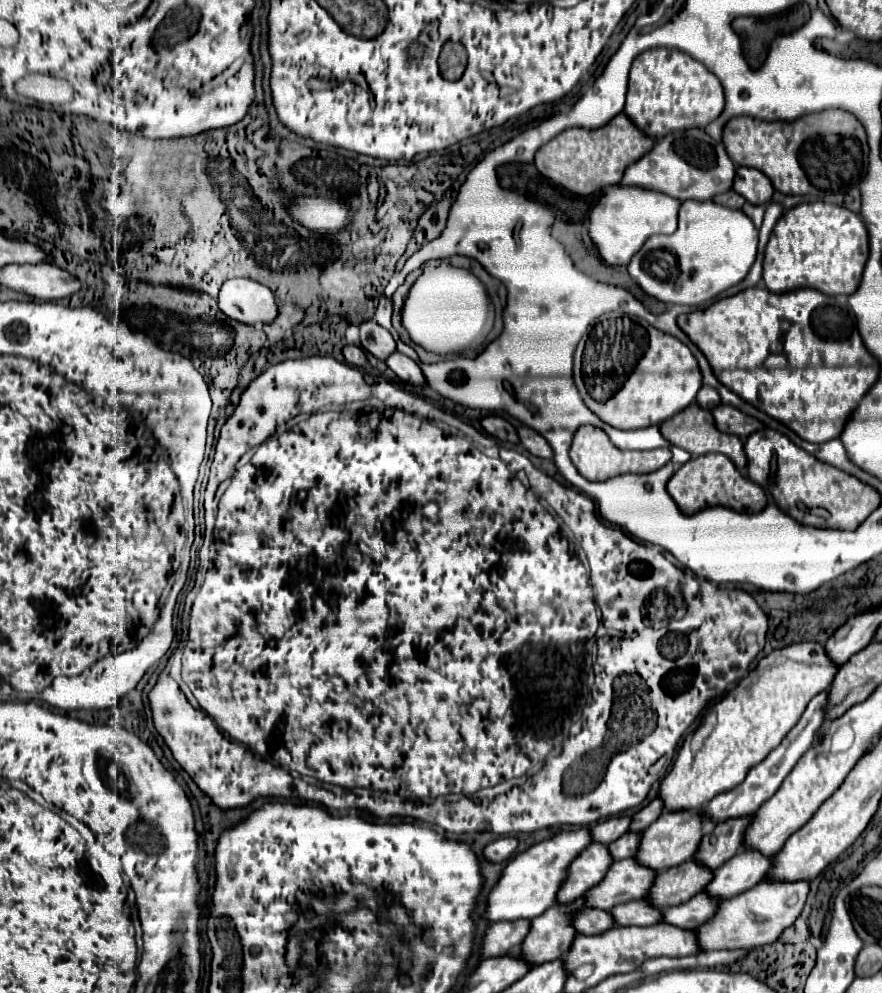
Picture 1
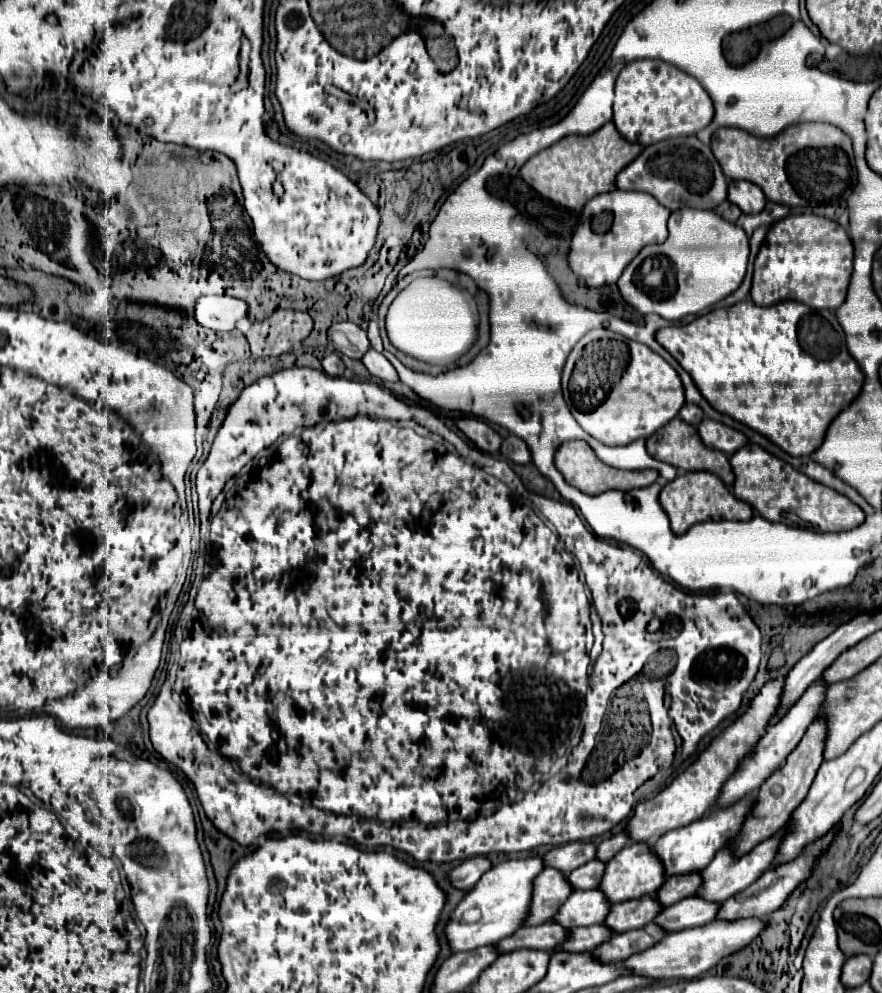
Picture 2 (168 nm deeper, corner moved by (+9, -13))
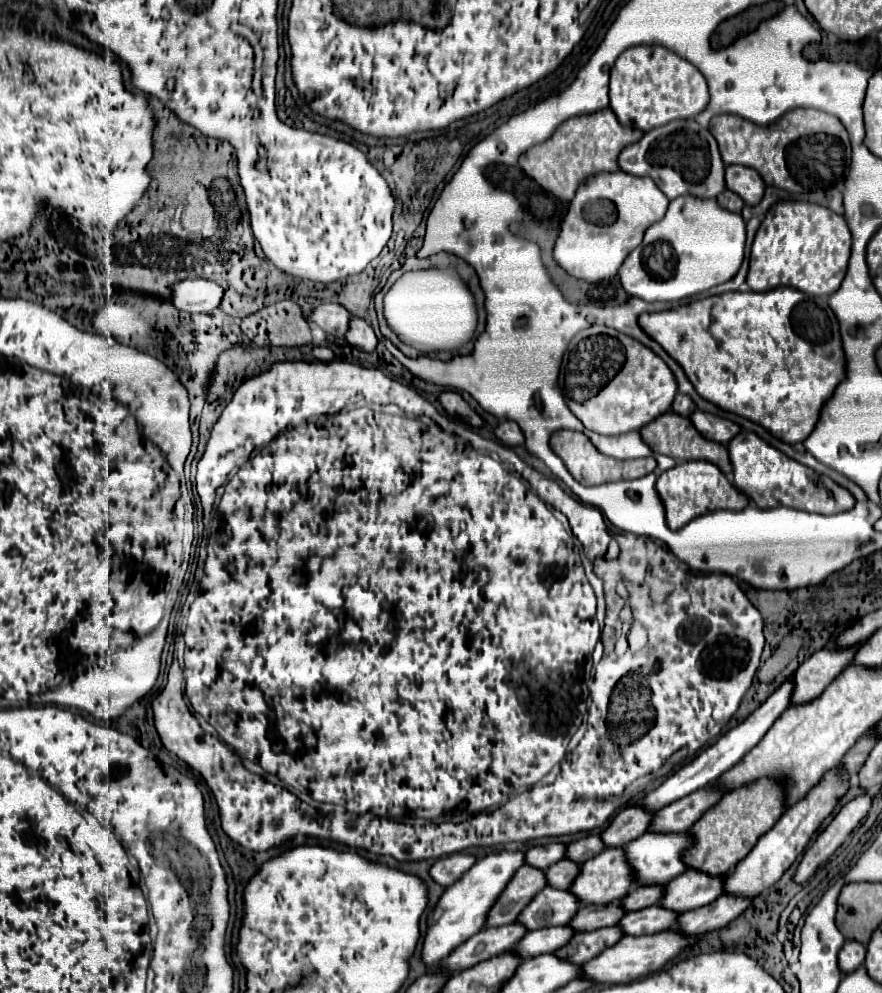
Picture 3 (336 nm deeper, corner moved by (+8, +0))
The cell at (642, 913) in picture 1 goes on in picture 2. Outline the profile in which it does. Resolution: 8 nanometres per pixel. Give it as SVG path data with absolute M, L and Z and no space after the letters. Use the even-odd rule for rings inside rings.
M591 925L591 927L577 927L571 929L571 943L567 947L559 947L563 951L593 951L601 943L609 941L613 931L605 925Z

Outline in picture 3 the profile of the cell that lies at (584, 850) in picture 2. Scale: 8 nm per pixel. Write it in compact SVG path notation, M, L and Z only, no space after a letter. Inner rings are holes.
M546 844L546 846L536 846L526 852L524 862L528 866L534 866L538 870L546 870L548 866L556 864L558 860L564 858L564 844Z

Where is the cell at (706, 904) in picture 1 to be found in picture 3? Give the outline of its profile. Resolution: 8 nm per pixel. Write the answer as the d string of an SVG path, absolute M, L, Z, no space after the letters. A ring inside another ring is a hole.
M600 928L596 932L578 932L570 938L568 944L558 948L554 956L560 960L566 960L570 964L582 964L592 960L596 954L600 954L604 948L614 946L616 940L620 940L624 934L620 934L620 928Z

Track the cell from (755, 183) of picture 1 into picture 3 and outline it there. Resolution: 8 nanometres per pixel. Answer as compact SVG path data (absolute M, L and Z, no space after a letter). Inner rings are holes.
M726 166L726 188L738 194L750 206L758 204L764 194L764 182L760 174L748 166Z

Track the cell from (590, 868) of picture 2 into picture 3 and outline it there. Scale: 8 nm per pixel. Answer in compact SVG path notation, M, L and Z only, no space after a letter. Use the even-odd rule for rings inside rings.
M564 860L552 864L548 870L544 870L544 876L546 876L548 886L552 886L552 888L556 888L556 890L566 890L566 888L570 888L572 880L574 880L576 874L578 874L578 868L580 868L580 866L572 866L572 862L564 862Z

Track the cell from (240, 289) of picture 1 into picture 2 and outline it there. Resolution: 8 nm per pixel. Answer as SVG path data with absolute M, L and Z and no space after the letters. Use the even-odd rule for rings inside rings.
M205 295L197 299L195 319L215 331L233 331L237 321L249 315L249 305L237 297L225 295Z

